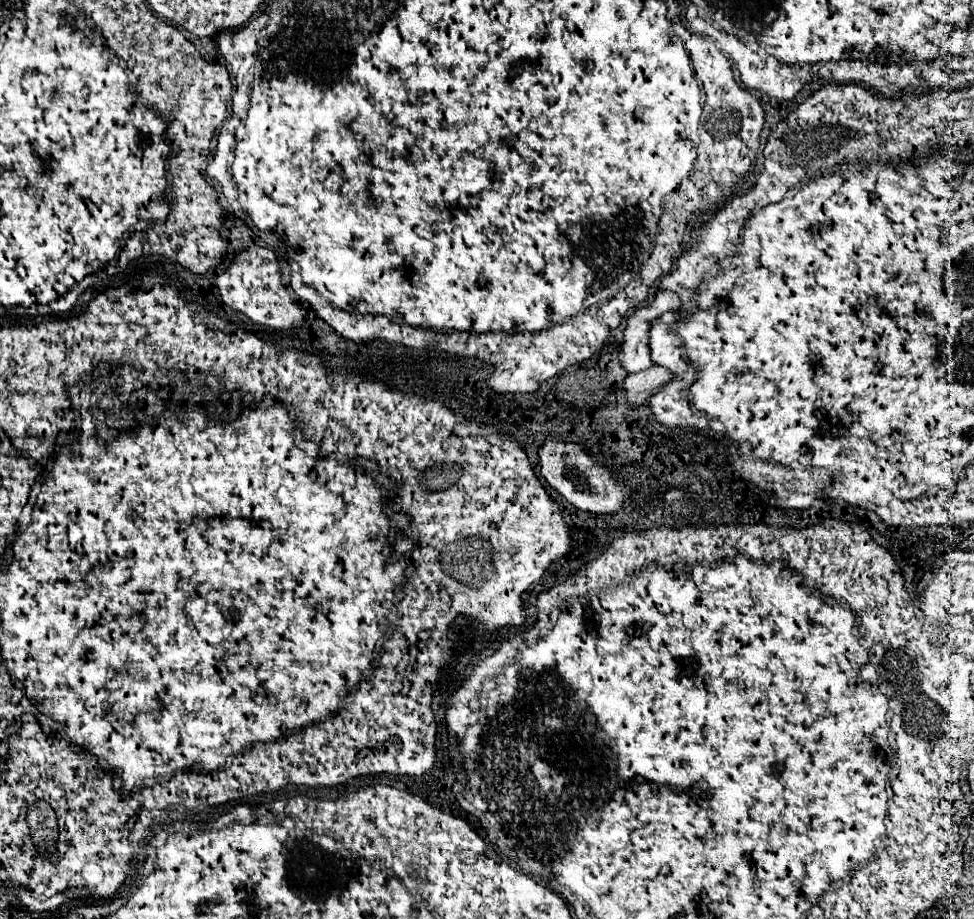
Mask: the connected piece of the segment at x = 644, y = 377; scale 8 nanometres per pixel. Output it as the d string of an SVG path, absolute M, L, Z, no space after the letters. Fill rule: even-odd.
M653 364L651 368L643 370L643 372L635 372L629 374L625 378L625 390L627 390L627 400L633 404L645 404L649 396L661 392L661 388L665 384L669 384L673 380L673 372L669 372L667 368Z

